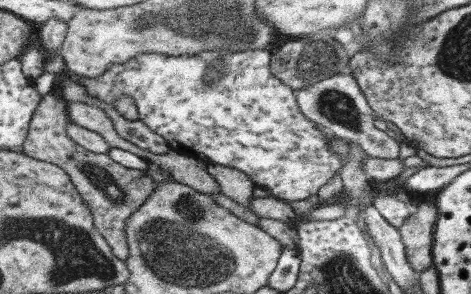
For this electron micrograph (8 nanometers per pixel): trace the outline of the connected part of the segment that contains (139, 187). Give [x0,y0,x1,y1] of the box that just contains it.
[22,93,155,260]

